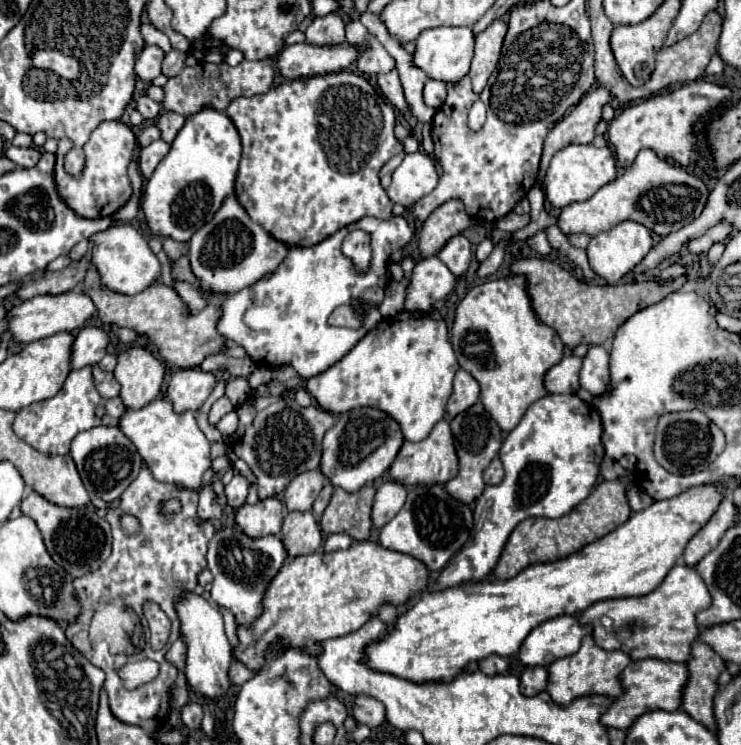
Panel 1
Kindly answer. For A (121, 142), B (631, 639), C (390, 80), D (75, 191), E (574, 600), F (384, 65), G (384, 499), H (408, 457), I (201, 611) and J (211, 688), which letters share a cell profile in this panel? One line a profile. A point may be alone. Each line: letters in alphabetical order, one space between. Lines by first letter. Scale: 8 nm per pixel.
A D
B
C
E
F
G
H
I J

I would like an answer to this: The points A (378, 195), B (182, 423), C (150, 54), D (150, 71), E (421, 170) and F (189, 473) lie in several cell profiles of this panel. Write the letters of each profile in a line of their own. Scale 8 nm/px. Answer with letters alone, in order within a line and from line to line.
A
B F
C D
E

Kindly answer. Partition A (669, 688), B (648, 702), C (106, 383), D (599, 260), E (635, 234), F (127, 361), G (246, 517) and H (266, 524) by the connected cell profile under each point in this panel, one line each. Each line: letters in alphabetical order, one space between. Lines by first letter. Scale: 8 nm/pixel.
A B
C
D E
F
G H

